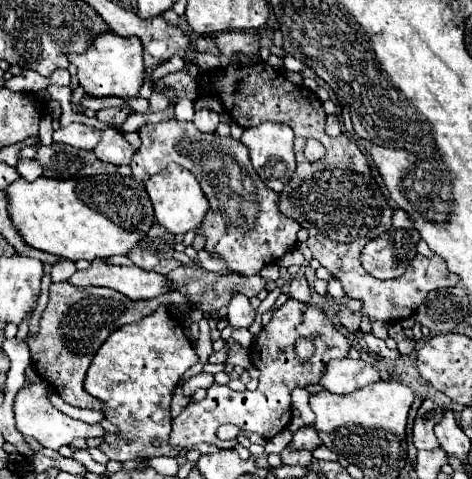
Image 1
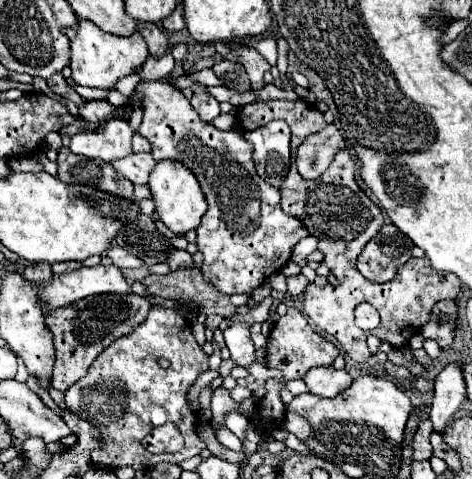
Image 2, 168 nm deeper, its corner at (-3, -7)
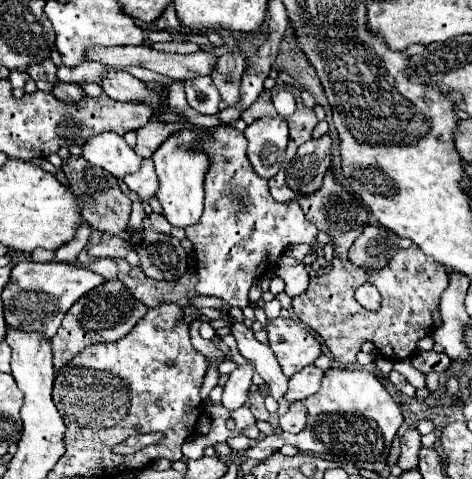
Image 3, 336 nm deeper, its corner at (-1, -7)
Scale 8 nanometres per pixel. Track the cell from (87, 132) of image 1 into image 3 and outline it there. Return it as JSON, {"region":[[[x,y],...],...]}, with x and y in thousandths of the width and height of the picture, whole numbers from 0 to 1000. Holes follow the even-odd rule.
{"region":[[[214,276],[189,288],[176,301],[176,330],[197,347],[244,363],[248,372],[269,359],[286,359],[303,338],[303,330],[290,326],[286,313],[273,309],[261,284],[248,276]]]}

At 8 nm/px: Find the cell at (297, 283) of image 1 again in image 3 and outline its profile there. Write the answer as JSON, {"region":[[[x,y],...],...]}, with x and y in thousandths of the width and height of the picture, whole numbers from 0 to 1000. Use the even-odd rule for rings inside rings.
{"region":[[[600,534],[587,551],[587,576],[600,580],[604,589],[604,614],[625,622],[633,614],[642,614],[650,605],[655,593],[655,572],[646,568],[646,555],[638,547],[629,547],[617,534]]]}

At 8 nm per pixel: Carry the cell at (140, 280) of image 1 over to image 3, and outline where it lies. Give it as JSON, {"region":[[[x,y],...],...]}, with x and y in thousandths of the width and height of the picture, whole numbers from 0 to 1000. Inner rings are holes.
{"region":[[[40,547],[23,564],[19,593],[6,605],[6,635],[11,635],[11,672],[28,685],[49,689],[78,689],[91,693],[100,706],[117,701],[125,672],[133,668],[138,651],[189,605],[222,593],[222,580],[184,564],[163,559],[150,551],[74,551],[74,547]]]}

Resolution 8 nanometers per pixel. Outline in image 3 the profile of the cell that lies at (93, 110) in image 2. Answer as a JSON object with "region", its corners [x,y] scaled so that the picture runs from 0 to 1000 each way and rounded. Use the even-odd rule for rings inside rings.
{"region":[[[121,171],[117,175],[117,188],[112,188],[112,196],[125,205],[125,209],[133,209],[133,213],[142,213],[142,217],[163,217],[163,213],[172,213],[176,209],[176,184],[167,180],[167,175],[138,175],[138,171]]]}

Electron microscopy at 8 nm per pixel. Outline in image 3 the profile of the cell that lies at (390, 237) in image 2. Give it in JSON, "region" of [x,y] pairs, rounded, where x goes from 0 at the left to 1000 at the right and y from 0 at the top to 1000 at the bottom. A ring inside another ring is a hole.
{"region":[[[778,468],[769,489],[739,518],[739,543],[778,572],[794,572],[816,559],[828,534],[845,522],[845,493],[837,493],[837,484],[811,476],[807,468]]]}

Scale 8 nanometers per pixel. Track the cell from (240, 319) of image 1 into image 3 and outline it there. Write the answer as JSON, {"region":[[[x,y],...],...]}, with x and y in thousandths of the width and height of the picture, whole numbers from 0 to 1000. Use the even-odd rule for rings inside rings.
{"region":[[[511,760],[485,781],[485,797],[477,802],[472,818],[472,848],[481,856],[502,856],[506,848],[519,843],[523,835],[523,814],[532,806],[532,785],[536,785],[536,760]]]}

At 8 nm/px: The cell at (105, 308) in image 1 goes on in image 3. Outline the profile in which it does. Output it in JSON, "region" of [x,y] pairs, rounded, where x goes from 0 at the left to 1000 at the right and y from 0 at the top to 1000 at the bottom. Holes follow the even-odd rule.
{"region":[[[252,585],[227,589],[218,593],[218,601],[201,601],[201,610],[189,610],[184,618],[167,622],[138,656],[121,697],[108,706],[117,772],[129,772],[138,760],[146,760],[167,735],[176,735],[193,718],[256,710],[282,689],[282,681],[307,660],[307,651],[311,639],[286,626]]]}

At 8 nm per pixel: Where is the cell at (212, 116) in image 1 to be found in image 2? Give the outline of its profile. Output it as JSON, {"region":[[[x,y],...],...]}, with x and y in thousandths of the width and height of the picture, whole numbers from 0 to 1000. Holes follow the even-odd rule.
{"region":[[[405,175],[409,200],[405,200],[405,221],[413,225],[413,234],[426,242],[426,251],[447,255],[464,242],[464,213],[426,180],[426,175]]]}

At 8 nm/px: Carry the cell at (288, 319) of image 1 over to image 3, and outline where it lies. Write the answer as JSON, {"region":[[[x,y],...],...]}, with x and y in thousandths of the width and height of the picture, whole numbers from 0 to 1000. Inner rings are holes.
{"region":[[[583,664],[570,668],[561,689],[570,697],[570,722],[583,735],[604,785],[629,781],[684,739],[672,706],[629,668]]]}

